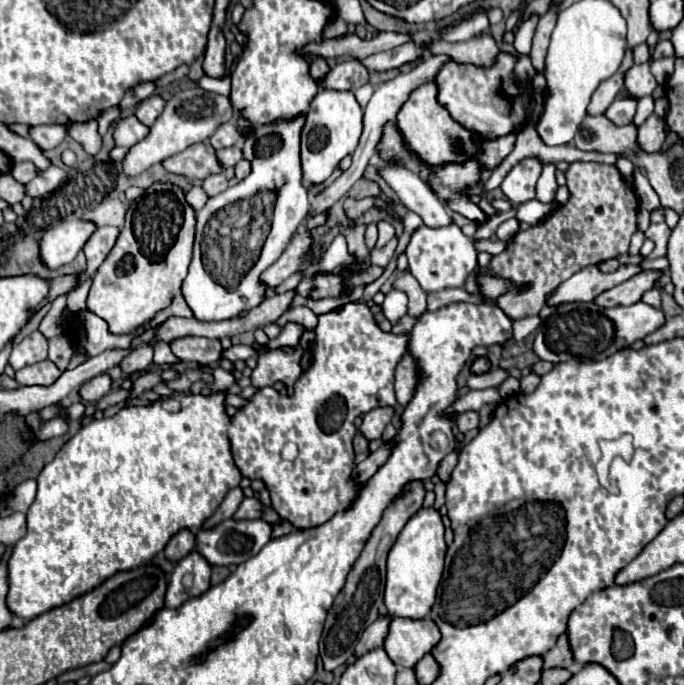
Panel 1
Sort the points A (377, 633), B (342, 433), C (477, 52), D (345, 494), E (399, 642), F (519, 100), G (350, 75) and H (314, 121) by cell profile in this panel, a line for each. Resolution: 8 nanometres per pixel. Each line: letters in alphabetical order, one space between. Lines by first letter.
A
B D
C
E
F
G
H

